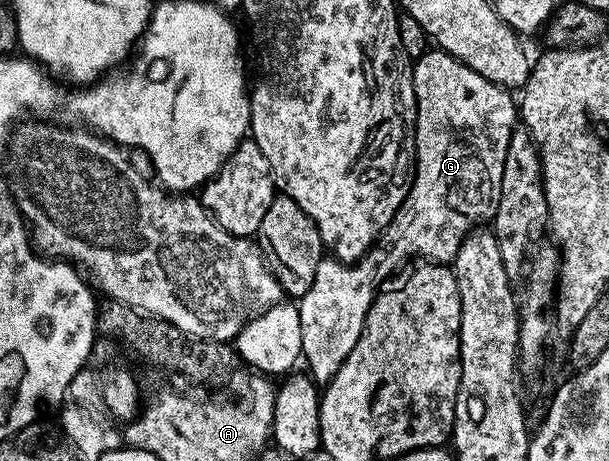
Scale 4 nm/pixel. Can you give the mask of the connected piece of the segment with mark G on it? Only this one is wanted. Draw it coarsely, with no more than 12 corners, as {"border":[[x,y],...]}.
{"border":[[441,50],[412,67],[410,193],[365,256],[296,304],[320,386],[415,258],[453,261],[498,209],[520,116]]}

